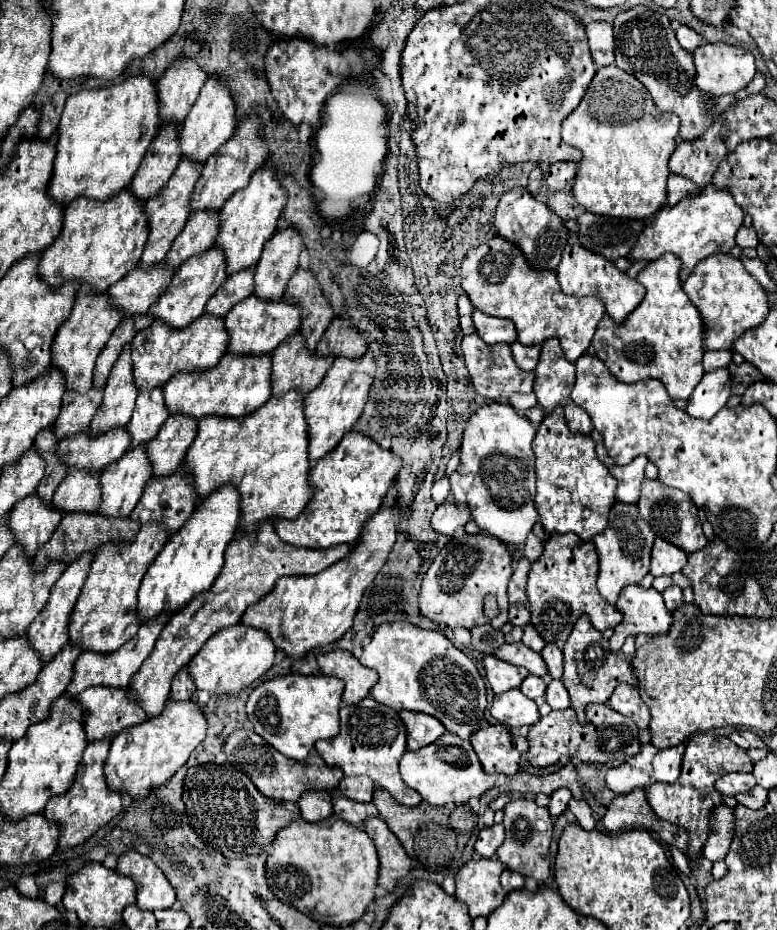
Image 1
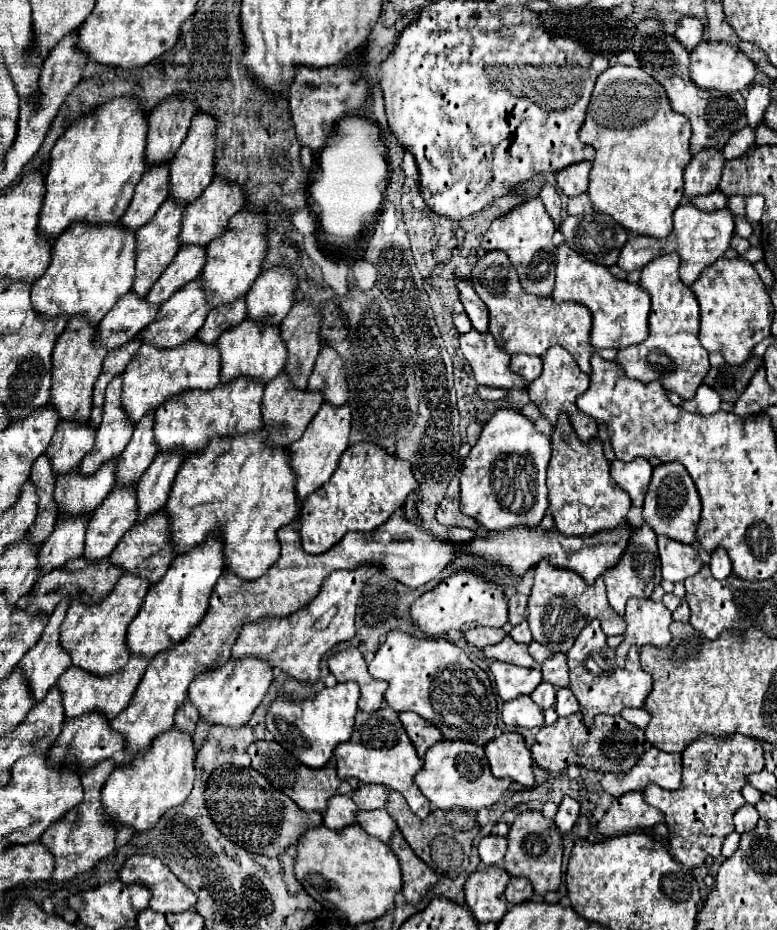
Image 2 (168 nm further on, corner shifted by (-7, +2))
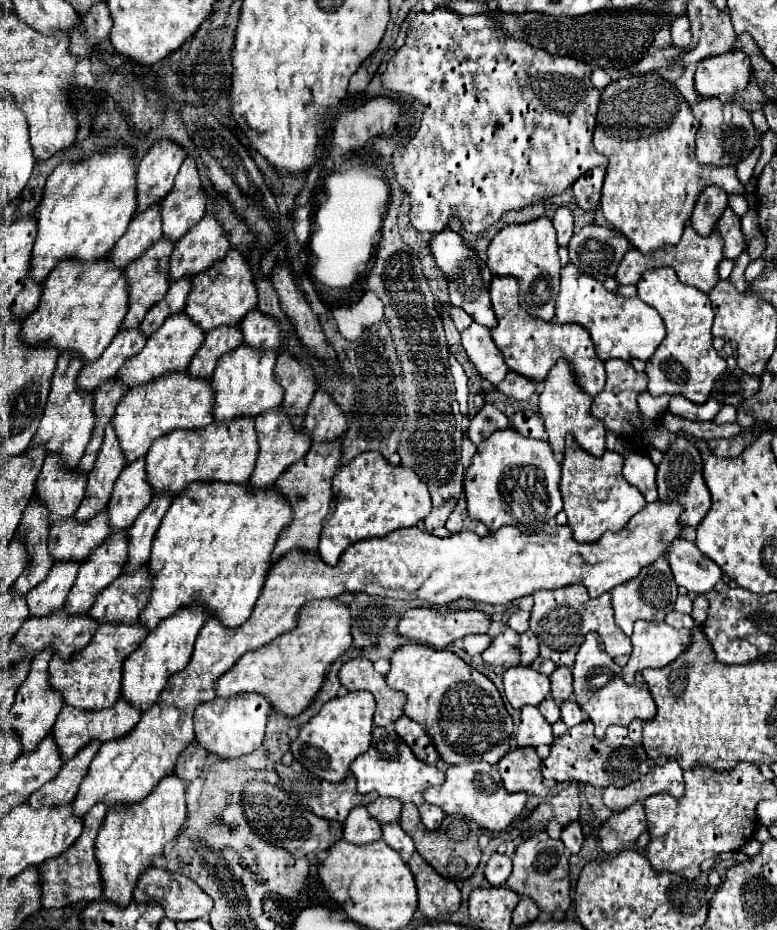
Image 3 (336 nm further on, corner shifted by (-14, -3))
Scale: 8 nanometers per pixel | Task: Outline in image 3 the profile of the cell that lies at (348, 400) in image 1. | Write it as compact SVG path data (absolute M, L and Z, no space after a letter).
M331 441L331 445L311 445L309 453L295 465L295 469L287 469L283 477L275 483L275 489L289 501L293 509L293 521L281 531L277 545L271 555L271 563L277 563L279 557L285 553L299 549L305 553L317 553L319 545L319 535L323 529L323 519L329 513L329 503L331 503L331 479L339 467L339 457L341 457L341 441Z

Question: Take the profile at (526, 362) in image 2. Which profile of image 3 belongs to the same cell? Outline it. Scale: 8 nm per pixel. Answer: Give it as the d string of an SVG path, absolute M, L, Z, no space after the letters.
M507 373L505 375L505 379L497 385L497 389L503 393L503 395L507 395L507 397L511 397L511 399L515 399L515 401L527 401L533 393L535 393L535 383L533 381L527 381L525 377L519 377L517 373Z

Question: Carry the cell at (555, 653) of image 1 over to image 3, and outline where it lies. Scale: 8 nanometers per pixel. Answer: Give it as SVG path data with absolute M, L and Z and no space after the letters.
M557 667L549 679L551 679L551 697L557 703L563 703L573 695L573 677L571 677L569 669Z

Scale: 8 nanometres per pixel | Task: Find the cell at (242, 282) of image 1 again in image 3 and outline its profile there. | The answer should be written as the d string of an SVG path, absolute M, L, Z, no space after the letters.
M235 325L235 329L213 329L211 333L205 335L201 349L193 355L191 365L187 369L189 375L201 377L201 379L211 379L219 357L237 349L241 343L243 343L243 337L239 337L237 325Z

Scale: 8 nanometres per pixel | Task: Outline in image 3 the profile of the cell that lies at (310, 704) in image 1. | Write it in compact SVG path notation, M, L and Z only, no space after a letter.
M353 691L345 697L335 697L327 701L321 711L311 717L307 725L301 727L299 737L291 743L293 757L317 777L339 783L347 777L349 765L361 753L365 753L373 739L373 713L375 713L375 699L367 691Z

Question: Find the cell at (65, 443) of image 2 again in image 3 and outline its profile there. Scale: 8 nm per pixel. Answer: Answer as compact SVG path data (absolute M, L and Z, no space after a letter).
M45 457L43 469L35 481L35 497L49 509L49 527L75 515L75 509L85 497L85 481L87 475L75 477L75 469L71 469L71 473L59 473L59 461L55 461L55 457Z

